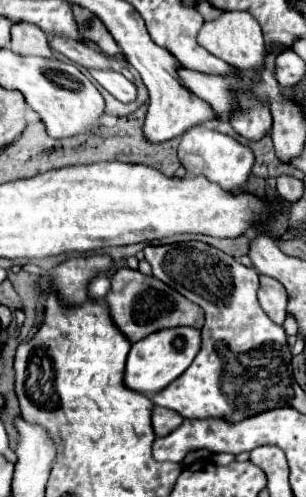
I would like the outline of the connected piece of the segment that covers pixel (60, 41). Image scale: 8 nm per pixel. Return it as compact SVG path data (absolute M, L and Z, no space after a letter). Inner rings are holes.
M53 37L53 51L65 55L69 61L85 67L85 69L105 69L105 71L113 71L115 67L111 65L109 57L101 55L99 51L91 49L87 43L77 43L73 39L65 39L65 37Z

